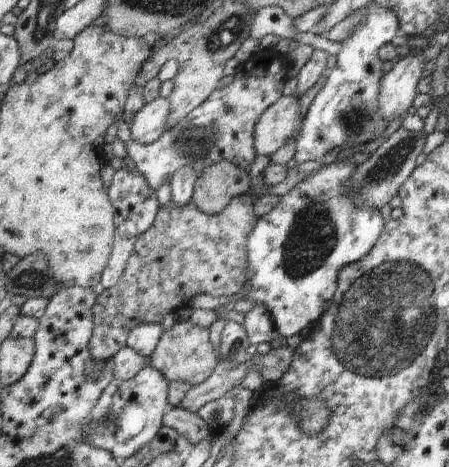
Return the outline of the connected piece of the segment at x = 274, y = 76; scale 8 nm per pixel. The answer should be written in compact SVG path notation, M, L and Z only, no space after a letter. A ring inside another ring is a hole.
M260 50L246 62L239 64L235 78L223 89L215 90L199 104L186 119L171 126L162 136L150 144L137 143L129 132L128 123L118 121L118 138L125 144L128 156L135 161L136 169L143 174L148 186L156 193L163 183L182 167L192 167L202 173L211 164L222 161L234 163L250 173L258 153L254 146L254 127L263 115L281 96L291 65L287 56L278 51Z

